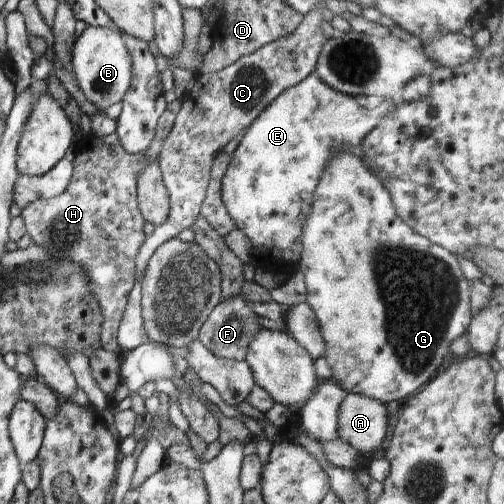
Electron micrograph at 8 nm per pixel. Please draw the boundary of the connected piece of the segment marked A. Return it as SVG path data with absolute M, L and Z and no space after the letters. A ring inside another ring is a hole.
M347 393L339 406L338 434L358 452L366 453L387 442L388 411L379 400Z

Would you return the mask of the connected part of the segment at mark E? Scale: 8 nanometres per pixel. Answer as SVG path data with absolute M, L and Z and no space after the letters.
M309 74L302 82L296 84L296 86L286 89L274 102L270 102L270 106L258 116L256 120L245 130L244 136L240 139L236 150L232 153L232 158L228 163L228 168L224 173L221 180L221 199L228 211L228 214L233 218L235 228L241 230L252 243L252 248L255 250L256 258L261 259L265 266L277 266L281 265L285 267L289 264L298 264L301 259L302 246L302 233L303 226L306 222L307 216L311 211L313 205L313 192L318 184L320 178L324 174L327 162L335 153L341 152L356 152L359 150L361 142L365 136L368 135L382 120L388 116L392 116L398 100L385 98L380 106L377 106L373 110L367 110L364 107L360 107L356 100L352 96L346 96L346 94L333 90L327 84L324 84L320 78L316 78L314 74Z

